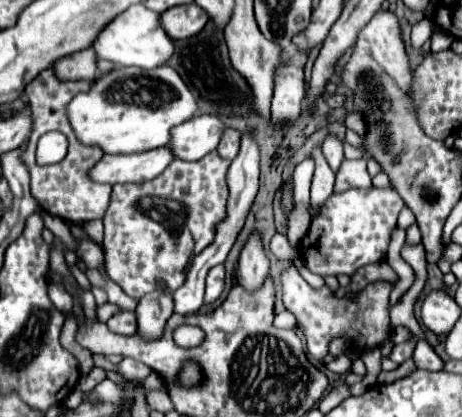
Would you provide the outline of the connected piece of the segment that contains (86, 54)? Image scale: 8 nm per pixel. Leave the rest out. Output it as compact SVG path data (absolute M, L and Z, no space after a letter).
M93 47L85 51L77 51L65 61L57 61L55 73L61 79L83 79L83 81L93 81L97 77L97 53Z

